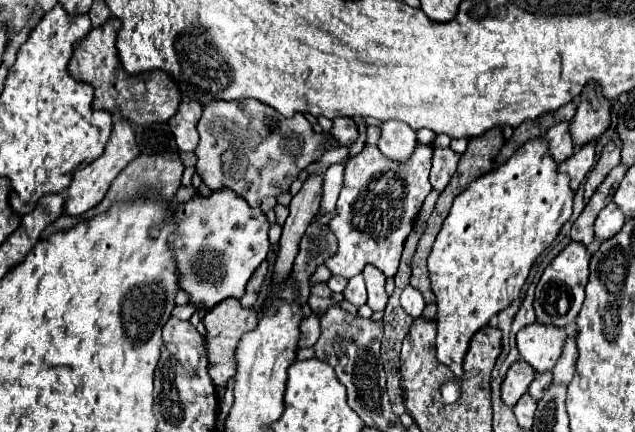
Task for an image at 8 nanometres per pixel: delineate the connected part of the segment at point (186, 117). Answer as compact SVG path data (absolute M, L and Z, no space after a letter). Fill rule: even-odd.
M184 101L178 109L178 113L168 121L174 137L176 137L176 145L180 151L194 151L198 145L198 119L202 115L202 103L200 101Z

